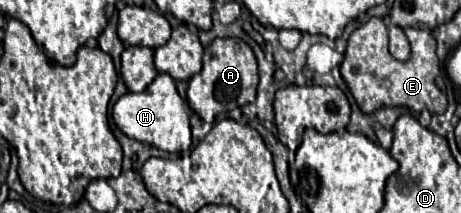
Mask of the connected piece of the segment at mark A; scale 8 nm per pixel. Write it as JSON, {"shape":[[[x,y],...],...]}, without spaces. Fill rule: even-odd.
{"shape":[[[226,37],[226,39],[214,39],[206,51],[204,51],[204,67],[200,73],[196,73],[188,82],[188,103],[192,105],[192,111],[198,113],[204,121],[214,123],[214,119],[220,113],[232,111],[236,107],[242,107],[246,103],[252,103],[256,99],[256,87],[258,87],[258,65],[254,51],[250,49],[248,43],[236,37]]]}

